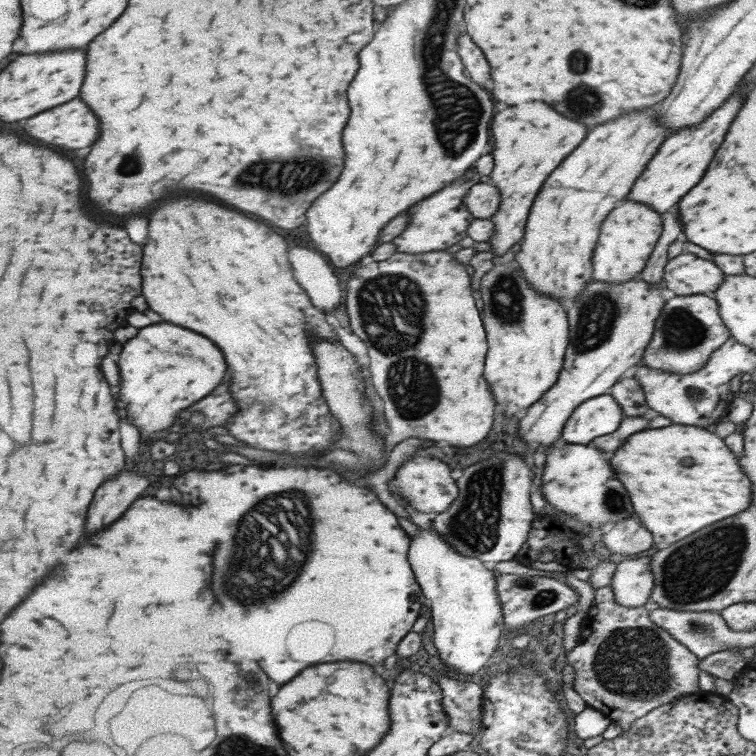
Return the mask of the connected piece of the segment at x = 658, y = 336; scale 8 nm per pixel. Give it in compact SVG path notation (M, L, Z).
M675 296L665 302L665 306L659 312L659 318L655 320L655 330L651 336L651 342L643 350L641 364L643 368L661 370L667 374L693 374L701 370L711 352L715 352L719 346L723 346L731 338L727 326L723 324L719 316L719 304L713 296Z

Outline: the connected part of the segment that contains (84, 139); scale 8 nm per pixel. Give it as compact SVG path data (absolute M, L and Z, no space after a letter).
M73 98L71 102L65 102L61 106L41 112L41 114L35 114L33 118L27 118L25 124L21 126L21 130L27 138L33 138L55 150L79 150L79 148L89 146L95 140L97 118L89 112L87 106L83 106L83 102L79 98Z

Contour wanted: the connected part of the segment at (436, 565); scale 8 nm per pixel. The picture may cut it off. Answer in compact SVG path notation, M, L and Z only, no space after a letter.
M419 526L421 532L411 538L407 560L415 574L421 594L427 598L433 626L433 646L447 672L473 676L495 654L503 634L501 608L495 594L493 568L477 558L457 554L429 526Z

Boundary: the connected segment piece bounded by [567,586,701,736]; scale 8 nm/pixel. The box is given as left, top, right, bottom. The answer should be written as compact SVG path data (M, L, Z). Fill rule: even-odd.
M609 586L595 590L593 606L581 622L579 644L567 652L567 664L577 672L575 692L591 710L617 724L623 730L619 736L651 710L699 692L699 658L653 624L645 608L617 606Z

